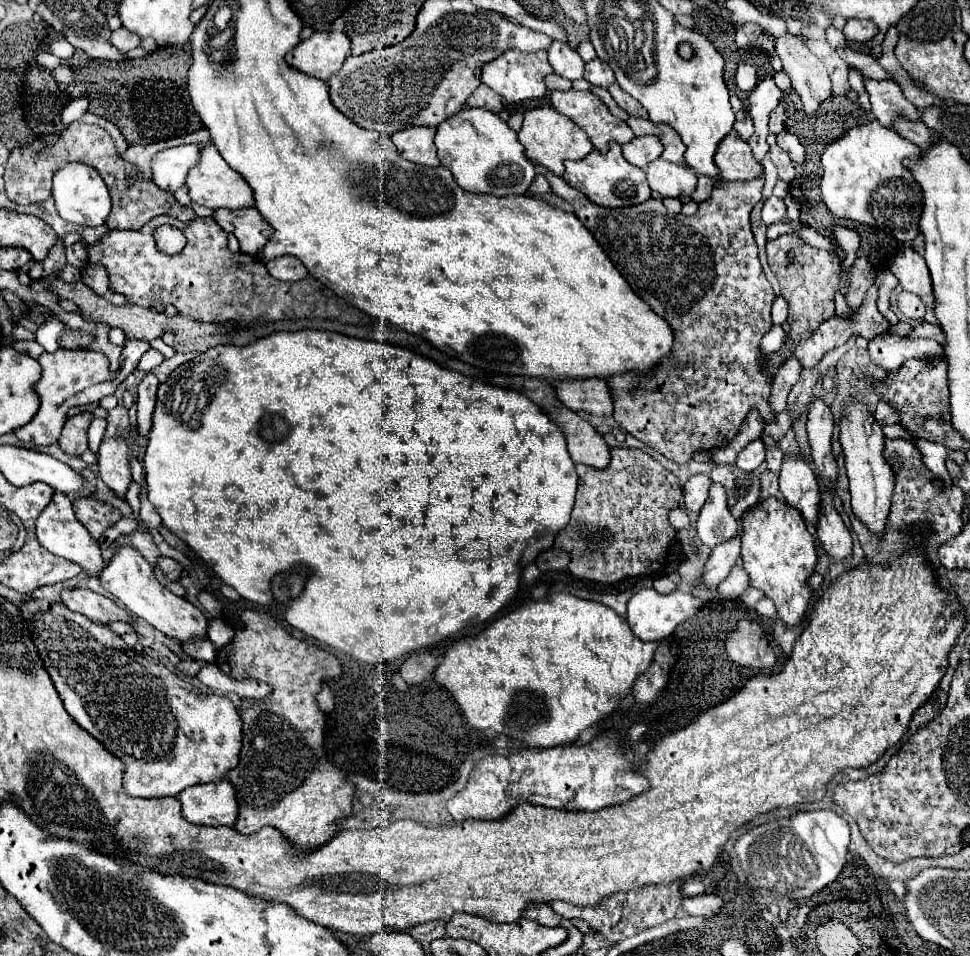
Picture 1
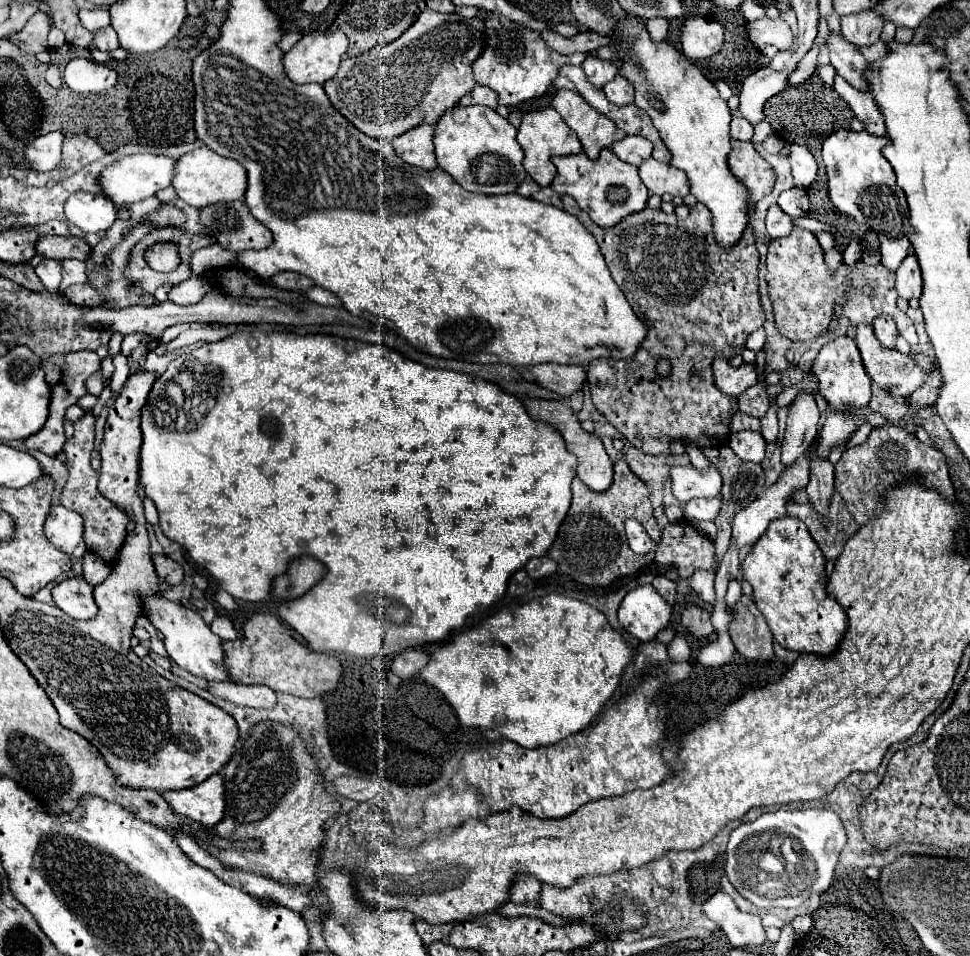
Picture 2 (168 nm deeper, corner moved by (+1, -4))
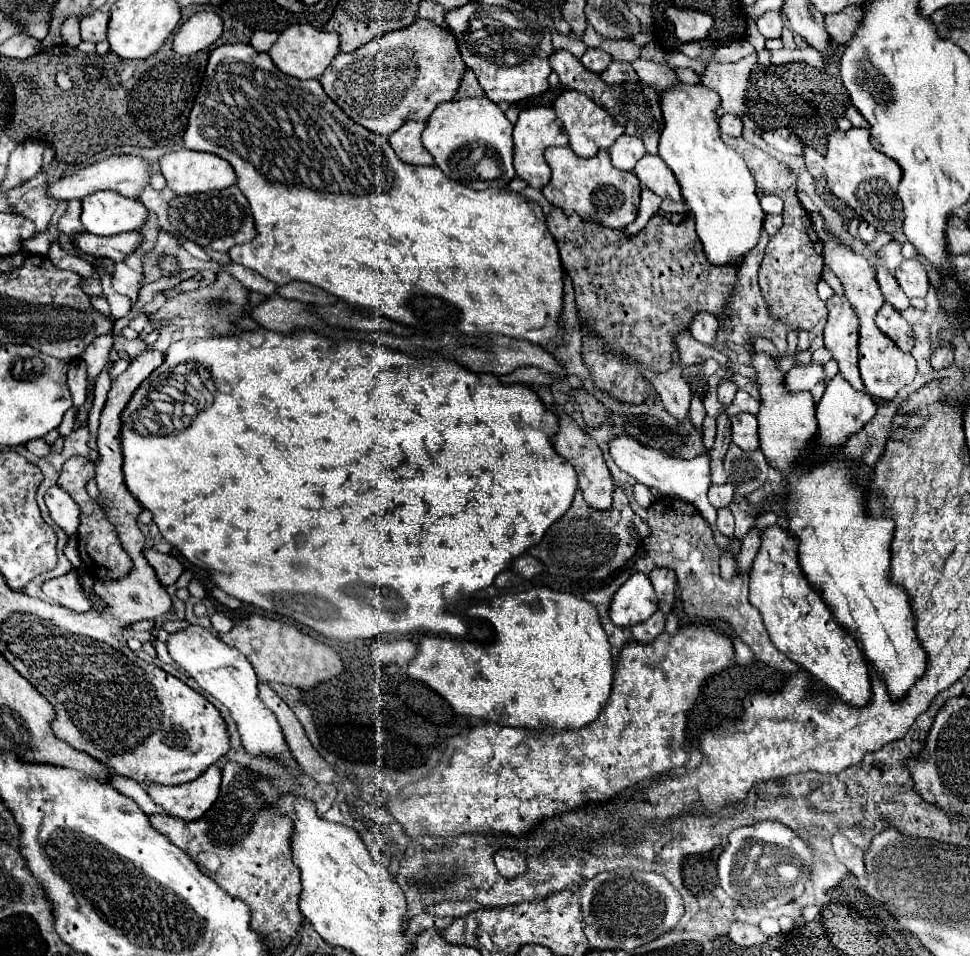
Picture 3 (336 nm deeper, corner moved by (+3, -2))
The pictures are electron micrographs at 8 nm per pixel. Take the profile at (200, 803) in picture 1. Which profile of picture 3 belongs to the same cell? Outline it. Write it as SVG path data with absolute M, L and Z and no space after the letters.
M210 765L200 775L200 779L194 779L178 787L150 785L148 793L150 793L150 799L156 805L160 805L166 813L184 821L194 821L202 817L210 809L210 805L216 801L220 779L222 779L220 767Z

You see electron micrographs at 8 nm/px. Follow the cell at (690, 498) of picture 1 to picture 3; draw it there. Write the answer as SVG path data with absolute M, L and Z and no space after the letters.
M728 483L728 485L714 485L708 491L708 499L710 499L712 507L716 507L716 509L718 507L728 507L734 501L734 493L736 493L736 489L734 489L732 483Z

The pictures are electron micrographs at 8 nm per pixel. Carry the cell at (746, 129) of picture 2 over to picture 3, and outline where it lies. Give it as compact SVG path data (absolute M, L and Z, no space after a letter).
M722 115L720 121L720 133L726 133L730 137L740 137L742 135L742 121L738 119L738 115Z

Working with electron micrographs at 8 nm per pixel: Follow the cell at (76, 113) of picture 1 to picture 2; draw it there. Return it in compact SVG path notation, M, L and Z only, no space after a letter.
M58 131L36 137L26 149L26 159L28 159L30 169L36 169L36 171L56 169L60 165L62 143L64 143L64 137Z

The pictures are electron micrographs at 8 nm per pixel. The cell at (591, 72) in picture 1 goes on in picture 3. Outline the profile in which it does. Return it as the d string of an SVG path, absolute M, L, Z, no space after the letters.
M588 49L588 51L582 55L580 61L582 61L584 67L590 69L592 73L602 73L602 71L608 67L608 63L612 61L612 57L610 57L610 53L606 53L606 51L602 51L602 49Z

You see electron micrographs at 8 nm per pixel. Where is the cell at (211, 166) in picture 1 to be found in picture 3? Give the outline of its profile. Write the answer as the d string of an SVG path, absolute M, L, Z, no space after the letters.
M190 149L172 151L172 153L166 153L164 157L160 157L160 171L166 177L168 187L178 195L226 189L226 187L236 183L234 169L230 167L228 161L224 161L212 153L200 153L200 151L190 151Z

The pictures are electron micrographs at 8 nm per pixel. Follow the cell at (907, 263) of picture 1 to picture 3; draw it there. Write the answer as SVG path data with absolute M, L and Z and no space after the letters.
M916 259L902 261L900 267L894 271L894 277L910 299L912 297L926 297L928 287L930 287L928 275L926 275L926 269Z

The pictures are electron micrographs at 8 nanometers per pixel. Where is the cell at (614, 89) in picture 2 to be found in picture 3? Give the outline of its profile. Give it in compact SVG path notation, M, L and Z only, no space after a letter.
M612 61L604 69L604 73L600 73L600 77L608 85L624 83L624 81L638 81L638 75L636 75L636 71L632 69L632 65L628 61Z

